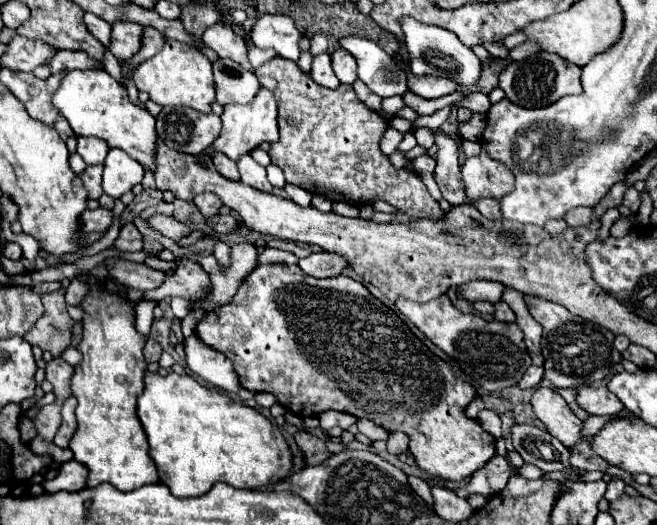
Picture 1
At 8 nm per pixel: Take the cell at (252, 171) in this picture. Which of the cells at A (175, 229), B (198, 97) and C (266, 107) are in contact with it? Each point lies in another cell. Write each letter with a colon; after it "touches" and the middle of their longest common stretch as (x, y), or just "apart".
A: apart
B: apart
C: touches (243, 156)

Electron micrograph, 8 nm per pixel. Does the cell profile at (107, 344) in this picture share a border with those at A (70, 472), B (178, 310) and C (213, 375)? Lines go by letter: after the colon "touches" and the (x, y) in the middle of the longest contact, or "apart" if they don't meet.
A: touches (87, 469)
B: apart
C: apart

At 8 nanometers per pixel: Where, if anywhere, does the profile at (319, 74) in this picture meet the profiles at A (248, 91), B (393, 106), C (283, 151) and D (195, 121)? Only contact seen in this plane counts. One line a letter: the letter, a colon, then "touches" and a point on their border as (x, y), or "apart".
A: apart
B: apart
C: touches (322, 85)
D: apart

